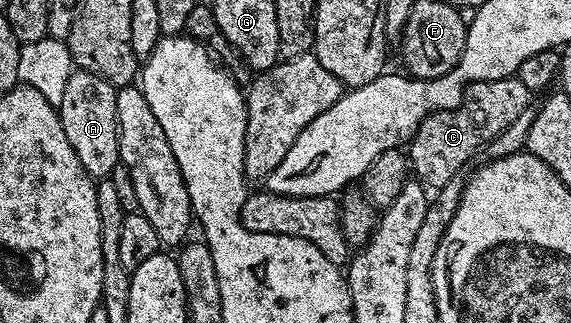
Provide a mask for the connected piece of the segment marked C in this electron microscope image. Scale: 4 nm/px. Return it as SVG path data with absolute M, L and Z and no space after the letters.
M514 76L503 80L489 80L488 82L476 82L467 84L466 91L462 93L462 101L458 108L451 112L432 112L424 118L424 122L416 130L414 137L408 145L408 159L413 175L431 189L443 188L449 180L459 175L458 171L473 158L477 152L481 153L491 140L499 139L524 114L524 110L531 107L532 94L524 82L520 82Z

